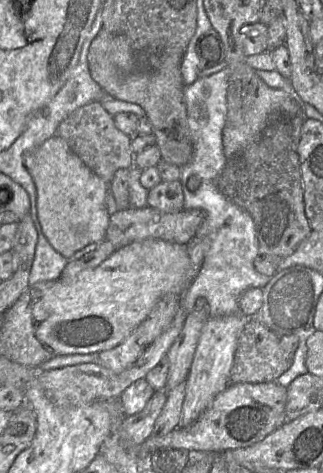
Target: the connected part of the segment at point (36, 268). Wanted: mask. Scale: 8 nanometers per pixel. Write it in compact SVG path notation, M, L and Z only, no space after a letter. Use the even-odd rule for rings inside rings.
M30 207L29 213L37 231L37 243L29 273L29 284L57 280L60 278L68 259L57 252L44 236L38 219L37 207Z

